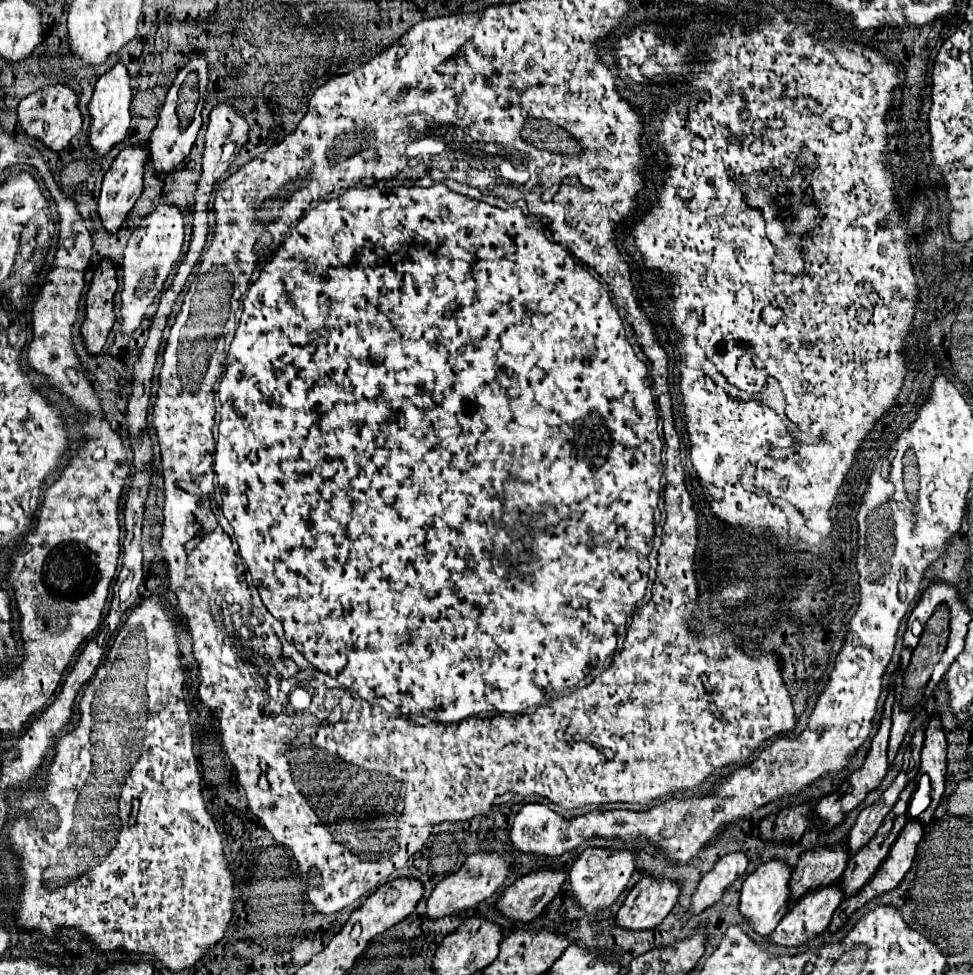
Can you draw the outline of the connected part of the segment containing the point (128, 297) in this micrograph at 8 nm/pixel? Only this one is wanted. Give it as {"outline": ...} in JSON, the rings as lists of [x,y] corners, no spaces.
{"outline":[[[159,205],[151,215],[141,221],[139,229],[133,229],[133,235],[125,247],[123,257],[123,291],[121,291],[121,333],[133,333],[139,329],[147,307],[163,291],[165,279],[169,277],[173,263],[181,255],[185,231],[185,213],[177,207]]]}

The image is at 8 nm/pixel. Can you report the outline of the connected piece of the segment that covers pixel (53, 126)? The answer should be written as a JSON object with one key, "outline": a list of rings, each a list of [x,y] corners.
{"outline":[[[55,85],[31,93],[17,105],[17,127],[25,135],[39,139],[47,149],[55,153],[59,153],[69,145],[69,141],[79,133],[81,123],[83,119],[81,119],[81,111],[77,109],[77,95],[65,85]]]}

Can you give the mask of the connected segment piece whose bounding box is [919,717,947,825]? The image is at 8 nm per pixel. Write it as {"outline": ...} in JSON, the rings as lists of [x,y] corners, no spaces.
{"outline":[[[933,717],[929,721],[929,727],[925,731],[925,745],[921,751],[921,769],[919,775],[929,775],[929,783],[931,783],[931,803],[927,807],[927,811],[921,813],[919,821],[923,825],[927,825],[933,817],[933,811],[939,805],[939,799],[945,791],[943,783],[945,783],[945,769],[947,769],[947,761],[945,761],[945,753],[947,753],[947,741],[941,729],[941,721],[939,717]]]}

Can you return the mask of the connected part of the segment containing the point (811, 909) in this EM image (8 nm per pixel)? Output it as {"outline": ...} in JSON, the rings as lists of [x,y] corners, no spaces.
{"outline":[[[829,885],[807,893],[797,905],[779,921],[777,929],[769,935],[769,943],[783,947],[799,947],[827,931],[833,911],[843,899],[839,885]]]}

